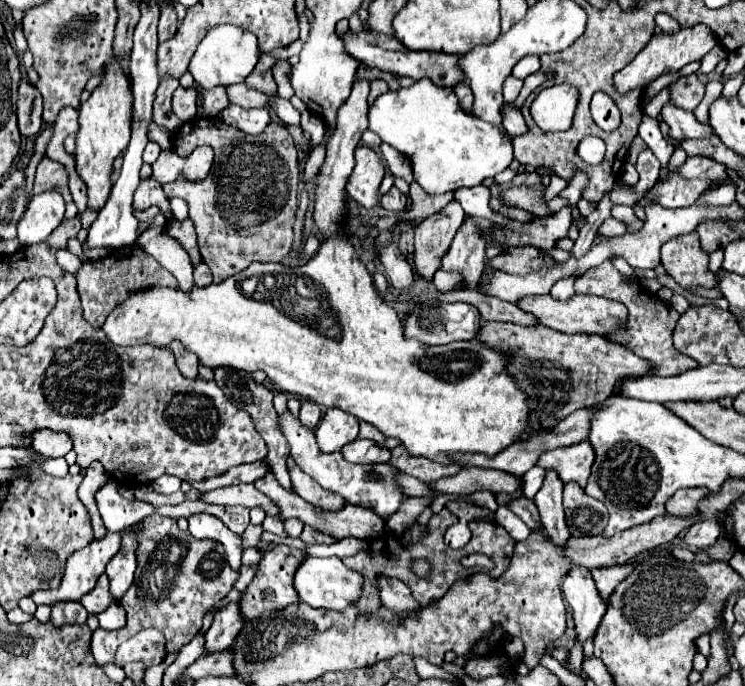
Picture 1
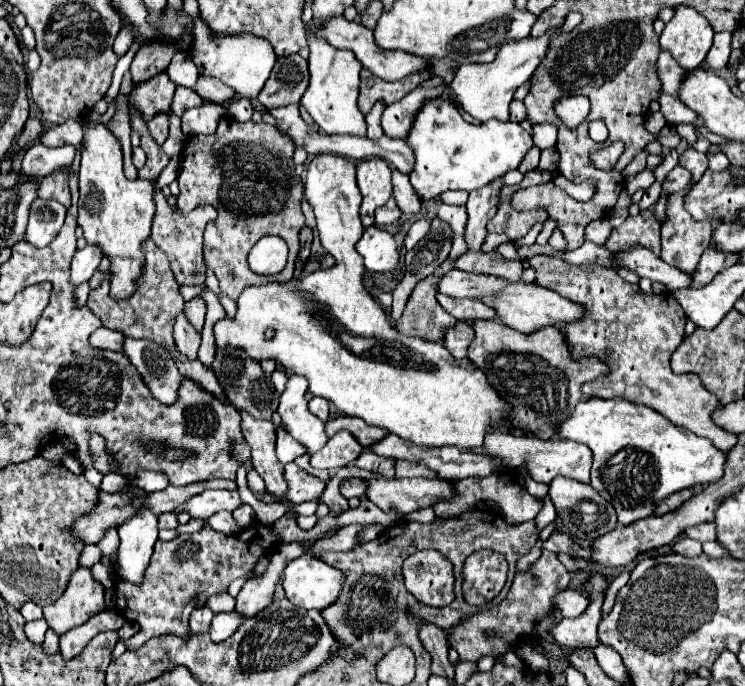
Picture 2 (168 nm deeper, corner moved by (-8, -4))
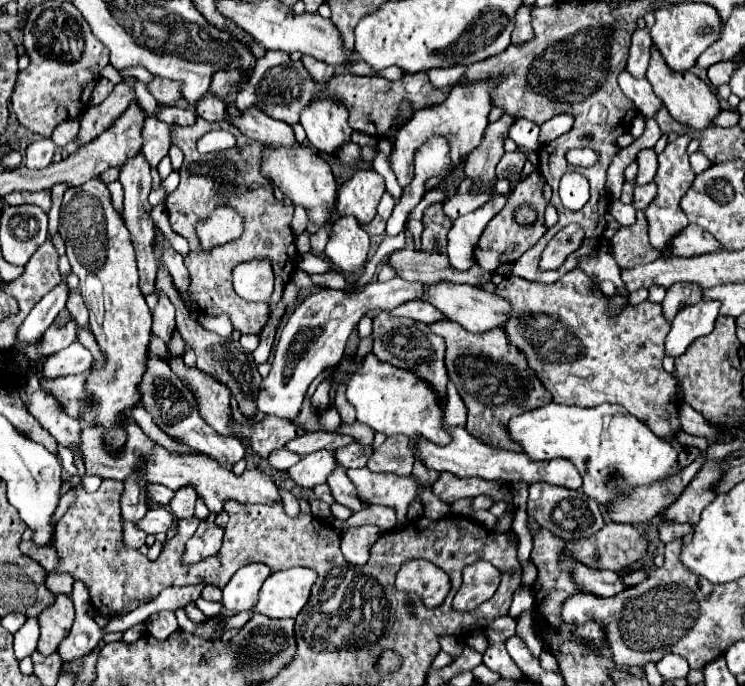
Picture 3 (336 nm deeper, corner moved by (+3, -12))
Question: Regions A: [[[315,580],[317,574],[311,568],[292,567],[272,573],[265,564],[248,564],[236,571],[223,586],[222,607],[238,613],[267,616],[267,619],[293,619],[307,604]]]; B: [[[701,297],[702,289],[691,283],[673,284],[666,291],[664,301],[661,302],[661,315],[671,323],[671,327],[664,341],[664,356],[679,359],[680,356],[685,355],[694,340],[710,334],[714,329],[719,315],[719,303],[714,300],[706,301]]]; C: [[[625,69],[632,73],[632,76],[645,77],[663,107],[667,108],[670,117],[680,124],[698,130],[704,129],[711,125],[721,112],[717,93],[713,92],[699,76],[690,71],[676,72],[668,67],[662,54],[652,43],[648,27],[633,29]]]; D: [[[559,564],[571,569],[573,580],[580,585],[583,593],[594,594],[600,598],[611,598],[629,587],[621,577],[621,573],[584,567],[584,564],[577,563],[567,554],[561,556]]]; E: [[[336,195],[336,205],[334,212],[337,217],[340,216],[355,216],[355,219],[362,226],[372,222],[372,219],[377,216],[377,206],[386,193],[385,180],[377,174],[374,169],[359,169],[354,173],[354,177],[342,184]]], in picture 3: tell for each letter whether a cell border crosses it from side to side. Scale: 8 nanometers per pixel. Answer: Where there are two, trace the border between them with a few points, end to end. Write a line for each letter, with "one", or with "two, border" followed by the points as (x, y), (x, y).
A: two, border (272, 573), (261, 584), (256, 600), (249, 611)
B: two, border (701, 300), (683, 307), (671, 320), (671, 323)
C: two, border (652, 44), (650, 46), (647, 69), (644, 72), (645, 76)
D: one
E: one

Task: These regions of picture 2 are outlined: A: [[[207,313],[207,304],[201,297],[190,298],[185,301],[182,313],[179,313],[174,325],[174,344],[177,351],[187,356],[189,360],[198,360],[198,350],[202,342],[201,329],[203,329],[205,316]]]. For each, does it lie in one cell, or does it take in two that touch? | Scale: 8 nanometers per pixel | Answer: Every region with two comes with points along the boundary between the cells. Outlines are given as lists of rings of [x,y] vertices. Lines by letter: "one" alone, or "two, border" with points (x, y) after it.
A: two, border (182, 312), (184, 317), (200, 333)

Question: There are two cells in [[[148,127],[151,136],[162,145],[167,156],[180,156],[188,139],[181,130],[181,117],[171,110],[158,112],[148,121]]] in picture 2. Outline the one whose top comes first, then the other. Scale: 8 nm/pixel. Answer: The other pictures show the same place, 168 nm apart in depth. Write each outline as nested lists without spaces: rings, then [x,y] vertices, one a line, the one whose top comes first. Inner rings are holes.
[[[166,110],[165,112],[155,113],[155,116],[148,121],[149,131],[151,136],[158,141],[159,144],[163,144],[169,136],[170,128],[170,116],[171,110]]]
[[[171,111],[169,136],[167,140],[162,144],[163,151],[172,158],[182,153],[182,149],[185,147],[186,140],[188,139],[181,130],[181,117],[176,116]]]

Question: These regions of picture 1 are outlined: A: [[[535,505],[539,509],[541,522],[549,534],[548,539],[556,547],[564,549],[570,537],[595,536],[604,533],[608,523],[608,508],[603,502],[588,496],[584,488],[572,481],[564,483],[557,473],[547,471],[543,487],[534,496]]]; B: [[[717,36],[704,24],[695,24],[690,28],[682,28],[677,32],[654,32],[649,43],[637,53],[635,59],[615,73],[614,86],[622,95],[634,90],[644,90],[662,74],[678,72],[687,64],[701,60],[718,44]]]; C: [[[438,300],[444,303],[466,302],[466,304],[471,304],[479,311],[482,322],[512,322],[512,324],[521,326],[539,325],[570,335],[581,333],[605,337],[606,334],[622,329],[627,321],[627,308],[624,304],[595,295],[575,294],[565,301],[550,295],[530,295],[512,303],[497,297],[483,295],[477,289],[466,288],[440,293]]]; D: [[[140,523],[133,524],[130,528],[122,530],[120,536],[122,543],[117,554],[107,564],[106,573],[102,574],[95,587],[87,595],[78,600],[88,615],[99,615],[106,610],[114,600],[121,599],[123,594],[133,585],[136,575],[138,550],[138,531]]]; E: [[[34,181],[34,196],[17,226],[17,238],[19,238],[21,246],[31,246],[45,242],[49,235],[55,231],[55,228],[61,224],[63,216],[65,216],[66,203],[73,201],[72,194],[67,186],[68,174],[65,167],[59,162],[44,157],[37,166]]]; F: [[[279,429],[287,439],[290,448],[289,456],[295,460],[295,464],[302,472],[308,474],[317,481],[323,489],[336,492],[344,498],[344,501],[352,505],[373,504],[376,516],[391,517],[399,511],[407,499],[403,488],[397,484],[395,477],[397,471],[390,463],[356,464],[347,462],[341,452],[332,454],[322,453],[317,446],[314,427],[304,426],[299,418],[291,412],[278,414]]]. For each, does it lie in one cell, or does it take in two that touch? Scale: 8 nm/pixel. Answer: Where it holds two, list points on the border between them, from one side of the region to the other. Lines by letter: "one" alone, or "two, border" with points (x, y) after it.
A: two, border (564, 483), (561, 504), (570, 536)
B: one
C: two, border (514, 303), (517, 307), (529, 312), (538, 324)
D: two, border (106, 573), (110, 593), (115, 599)
E: two, border (34, 195), (48, 189), (54, 189), (66, 202)
F: one

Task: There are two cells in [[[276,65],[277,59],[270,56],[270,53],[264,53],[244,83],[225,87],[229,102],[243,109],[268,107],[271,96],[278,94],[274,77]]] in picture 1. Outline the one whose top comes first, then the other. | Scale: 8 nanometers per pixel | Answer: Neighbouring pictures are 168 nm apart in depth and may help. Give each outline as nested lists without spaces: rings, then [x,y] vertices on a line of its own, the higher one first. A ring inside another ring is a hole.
[[[264,53],[260,57],[259,63],[255,65],[251,75],[244,80],[246,86],[258,89],[261,93],[268,93],[270,96],[278,94],[278,87],[274,77],[274,69],[277,65],[277,59],[270,56],[270,53]]]
[[[244,83],[231,84],[225,87],[227,99],[233,105],[243,109],[254,109],[268,107],[271,98],[268,93],[261,93],[258,89],[250,88]]]

